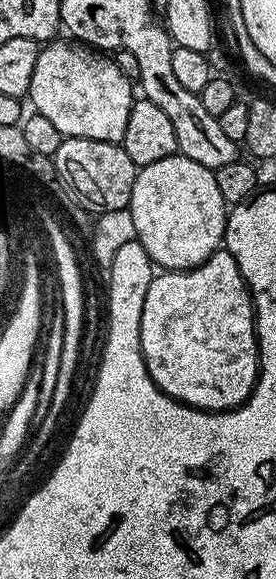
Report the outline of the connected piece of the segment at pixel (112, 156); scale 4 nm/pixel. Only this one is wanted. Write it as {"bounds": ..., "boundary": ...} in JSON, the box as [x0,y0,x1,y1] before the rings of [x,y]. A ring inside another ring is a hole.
{"bounds":[52,138,139,213],"boundary":[[[63,138],[60,149],[52,156],[57,178],[70,186],[77,206],[91,213],[124,211],[130,206],[132,185],[139,168],[121,145],[95,139]]]}

